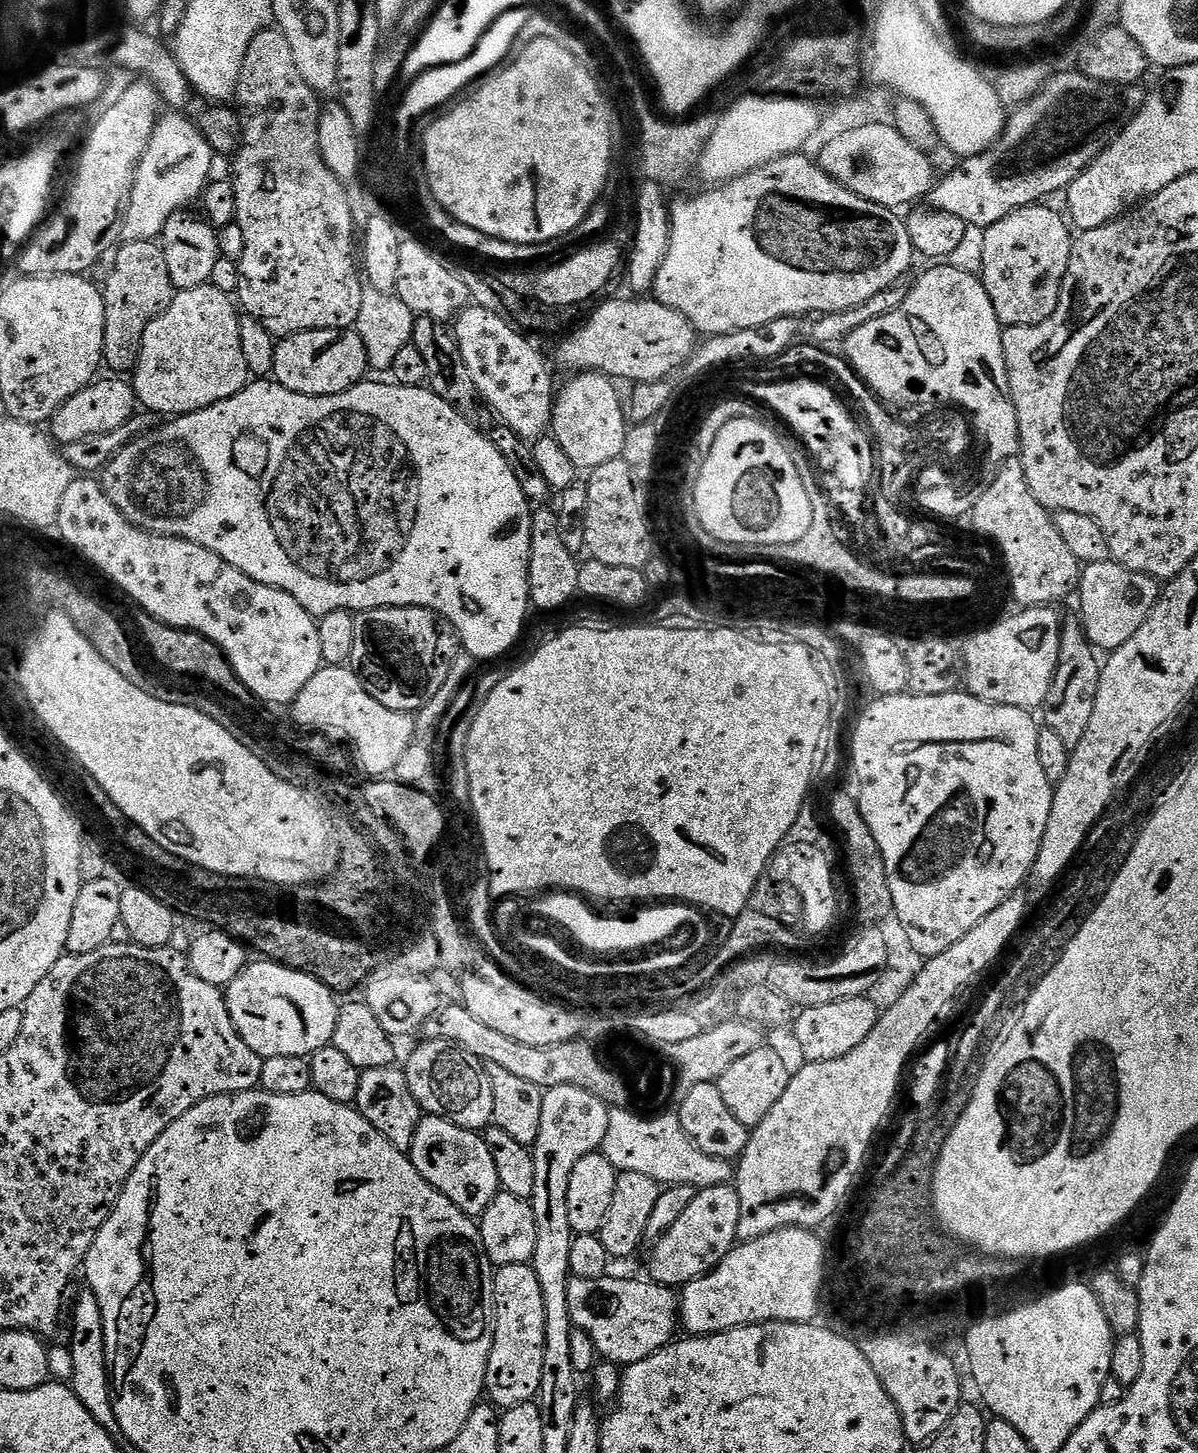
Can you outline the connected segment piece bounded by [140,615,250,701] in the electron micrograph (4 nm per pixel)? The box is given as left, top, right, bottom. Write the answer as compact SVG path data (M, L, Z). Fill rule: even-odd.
M145 615L143 619L140 632L144 635L144 640L148 643L153 658L162 667L169 668L170 671L177 672L180 676L197 676L198 679L205 680L206 683L213 684L214 687L221 688L224 692L229 692L236 700L247 701L249 699L250 693L247 686L238 678L238 674L230 666L222 649L214 642L210 642L210 638L197 632L188 632L184 628L161 624L150 615Z

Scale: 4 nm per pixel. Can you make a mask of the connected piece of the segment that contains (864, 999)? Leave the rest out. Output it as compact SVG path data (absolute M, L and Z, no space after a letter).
M867 995L853 996L851 1000L839 1000L829 1004L813 1004L805 1007L795 1017L794 1029L796 1028L796 1044L805 1057L807 1063L830 1062L834 1058L842 1058L842 1054L850 1054L858 1042L874 1030L878 1019L878 1008Z

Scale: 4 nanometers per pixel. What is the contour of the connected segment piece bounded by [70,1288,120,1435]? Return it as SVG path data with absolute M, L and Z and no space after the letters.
M89 1288L83 1289L74 1308L72 1328L75 1331L72 1342L72 1380L70 1386L75 1396L86 1406L99 1425L112 1435L117 1435L120 1426L114 1414L111 1392L111 1377L108 1370L108 1359L105 1358L104 1320L101 1318L101 1304Z

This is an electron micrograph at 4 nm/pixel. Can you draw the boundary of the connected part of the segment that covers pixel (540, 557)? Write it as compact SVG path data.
M537 507L532 513L532 537L530 538L530 570L528 571L528 599L533 609L552 612L572 599L577 599L580 587L578 556L566 548L563 541L565 529L561 517L548 508Z

